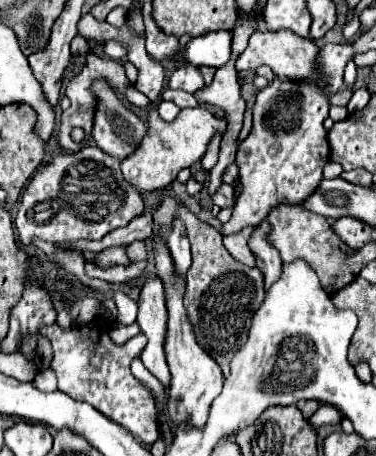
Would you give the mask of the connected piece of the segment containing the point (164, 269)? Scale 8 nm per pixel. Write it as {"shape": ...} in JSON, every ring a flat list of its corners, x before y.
{"shape":[[155,236,151,240,153,240,153,248,155,248,155,264,159,270,159,278,165,284,167,312,169,312,169,322,167,322,169,332,167,332,167,342,165,342,165,356,167,356,167,364,171,370,171,386,167,390,169,422,173,426,179,426,187,418,191,418,191,422,195,426,199,426,199,424,205,424,209,406,223,388,223,372,221,372,219,364,215,364,215,360,211,360,211,356,195,342,195,334,191,330,191,324,189,324,185,308,183,308,185,284,179,278,175,278,173,260,171,260,171,254,169,254,165,242]]}

